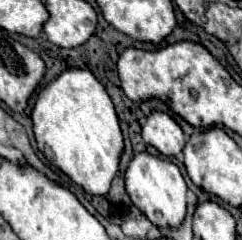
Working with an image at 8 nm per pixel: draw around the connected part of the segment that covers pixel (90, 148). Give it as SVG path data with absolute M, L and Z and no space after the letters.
M65 70L59 76L55 76L47 86L43 86L37 94L31 120L37 148L45 154L47 160L51 160L59 170L63 170L77 186L85 188L85 192L99 196L105 196L109 192L111 180L119 168L119 158L123 152L123 134L105 86L89 70Z

